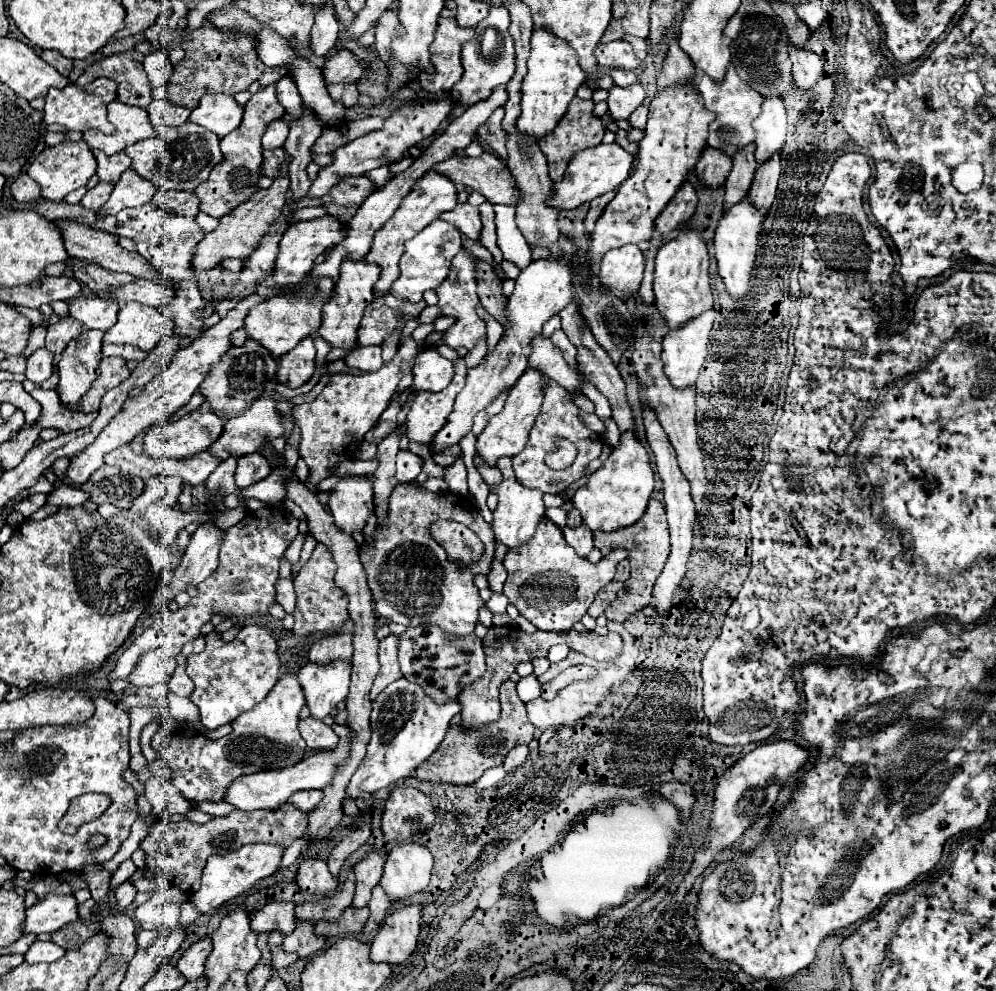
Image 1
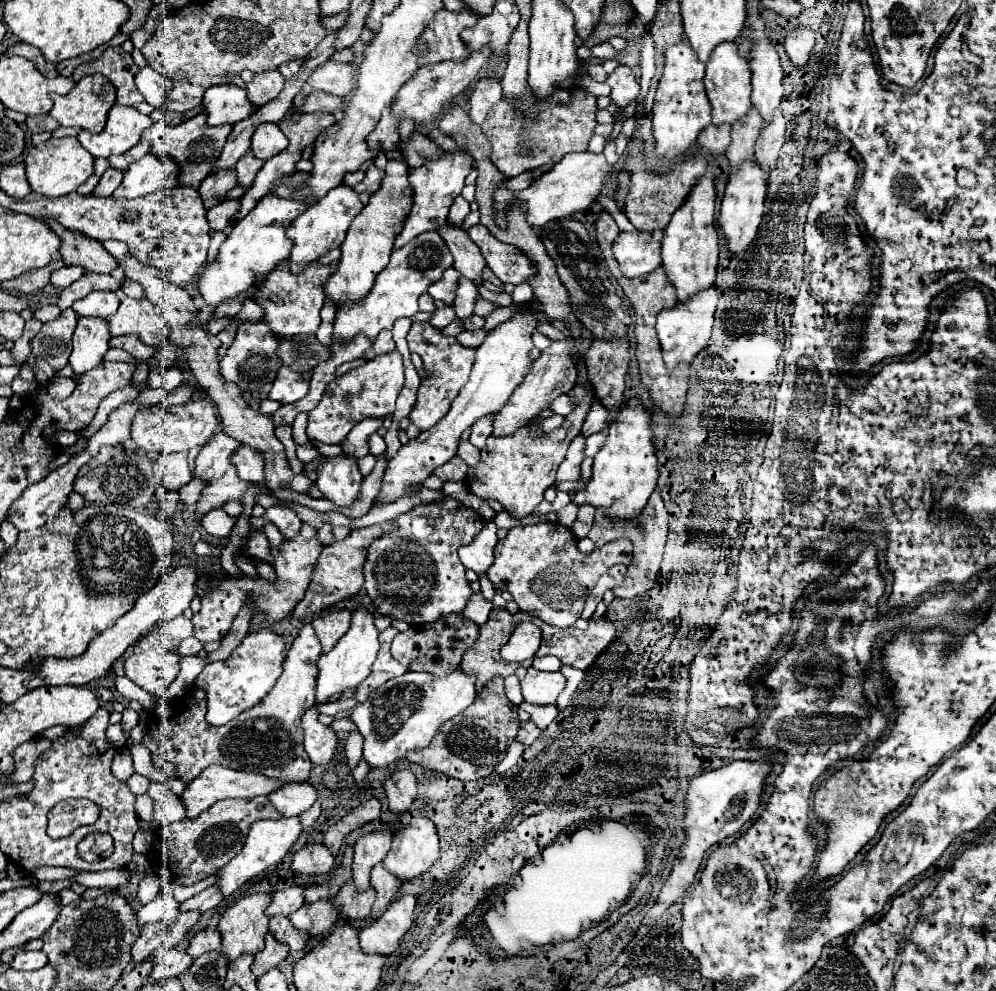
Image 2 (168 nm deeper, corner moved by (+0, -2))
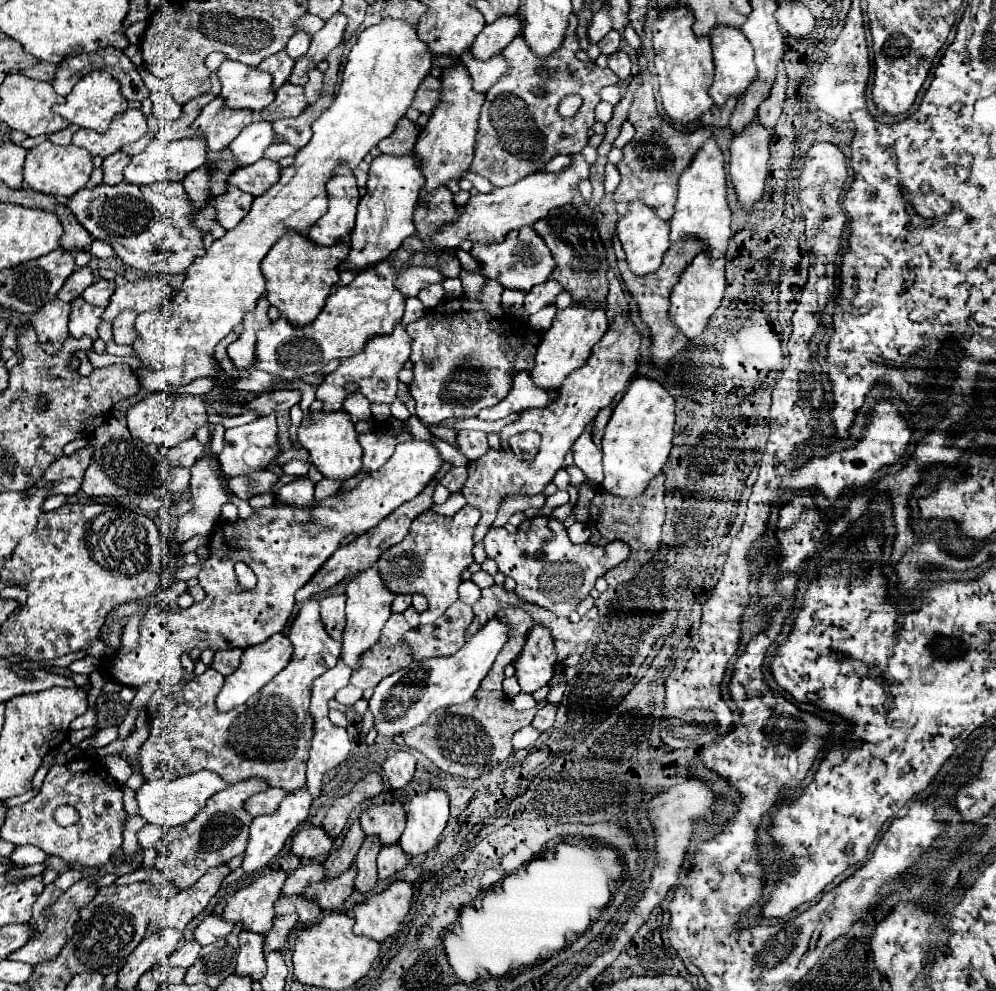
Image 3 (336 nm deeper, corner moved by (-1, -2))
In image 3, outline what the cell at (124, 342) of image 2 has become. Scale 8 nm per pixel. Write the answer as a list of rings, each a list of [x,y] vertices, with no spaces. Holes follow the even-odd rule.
[[[123,310],[115,320],[113,320],[113,340],[117,344],[131,344],[135,342],[135,310]]]

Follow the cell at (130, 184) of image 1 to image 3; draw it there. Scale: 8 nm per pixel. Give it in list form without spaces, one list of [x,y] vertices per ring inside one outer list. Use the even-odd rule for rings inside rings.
[[[183,138],[183,140],[175,140],[175,142],[161,142],[161,140],[153,140],[141,154],[133,156],[131,164],[125,168],[125,180],[131,184],[153,184],[153,182],[181,182],[189,172],[201,168],[207,162],[207,146],[205,146],[205,138]]]

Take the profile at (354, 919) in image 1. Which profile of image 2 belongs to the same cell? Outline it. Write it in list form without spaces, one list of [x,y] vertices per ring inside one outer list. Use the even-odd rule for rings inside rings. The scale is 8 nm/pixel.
[[[352,880],[340,888],[340,892],[332,898],[334,906],[338,908],[340,916],[346,920],[364,920],[370,916],[370,908],[376,900],[374,888],[366,892],[356,892]]]

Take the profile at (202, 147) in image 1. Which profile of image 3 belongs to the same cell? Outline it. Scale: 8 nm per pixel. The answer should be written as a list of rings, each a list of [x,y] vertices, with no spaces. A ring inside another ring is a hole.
[[[221,96],[211,100],[197,116],[193,128],[197,128],[205,140],[209,152],[219,152],[239,134],[239,130],[253,122],[251,110],[229,110]]]

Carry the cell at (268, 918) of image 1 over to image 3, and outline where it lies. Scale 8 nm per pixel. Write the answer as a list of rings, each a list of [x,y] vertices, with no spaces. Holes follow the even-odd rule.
[[[319,862],[303,864],[289,874],[289,878],[283,884],[283,894],[285,896],[301,894],[309,884],[321,882],[321,878],[325,878],[325,866],[323,864],[319,864]]]

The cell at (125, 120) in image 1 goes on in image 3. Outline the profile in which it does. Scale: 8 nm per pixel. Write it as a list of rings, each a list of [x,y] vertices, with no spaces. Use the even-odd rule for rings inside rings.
[[[129,108],[125,114],[117,116],[109,130],[99,134],[89,128],[79,128],[73,134],[73,144],[79,148],[85,148],[91,156],[101,156],[107,158],[109,154],[121,150],[123,144],[139,140],[147,132],[147,120],[141,110]]]

